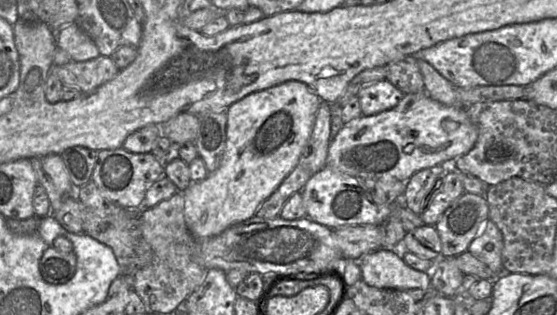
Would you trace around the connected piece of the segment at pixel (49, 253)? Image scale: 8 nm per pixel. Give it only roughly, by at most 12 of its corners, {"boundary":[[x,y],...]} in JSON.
{"boundary":[[49,246],[39,261],[45,282],[74,276],[76,255]]}

